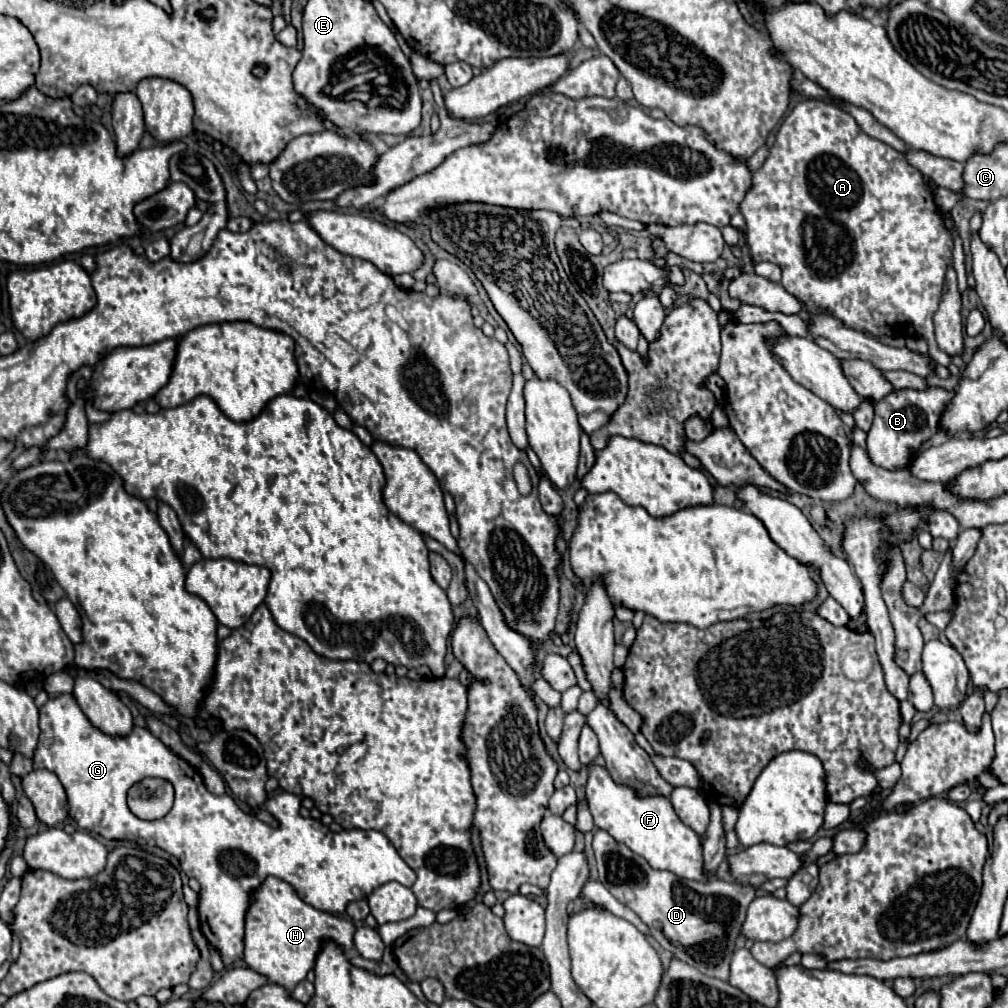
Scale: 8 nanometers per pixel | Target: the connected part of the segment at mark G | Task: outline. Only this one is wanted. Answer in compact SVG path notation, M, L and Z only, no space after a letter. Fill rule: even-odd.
M59 695L55 699L49 699L43 707L39 707L39 729L41 729L41 741L35 749L33 767L49 769L59 777L61 785L67 791L69 815L71 819L75 819L75 823L81 829L97 833L103 839L117 839L117 841L145 839L149 843L153 841L157 847L161 847L163 851L179 859L181 871L187 877L195 877L199 881L201 931L207 937L207 941L221 953L225 965L231 965L243 957L247 905L251 901L253 891L269 875L287 881L305 903L327 913L345 913L347 903L367 897L375 887L387 881L397 881L405 887L411 887L415 883L413 869L399 857L399 853L383 833L363 831L363 829L333 833L321 821L315 821L311 817L309 819L301 817L299 815L301 797L293 793L279 793L265 803L265 809L281 823L275 829L259 821L257 817L243 813L227 793L223 795L209 793L199 769L189 765L185 759L177 757L167 745L163 745L157 737L153 737L149 729L135 725L129 735L105 735L85 717L85 713L75 703L73 695ZM145 777L165 779L175 789L175 801L171 811L165 817L155 821L143 821L135 817L127 807L127 789L131 789L135 783L143 781Z

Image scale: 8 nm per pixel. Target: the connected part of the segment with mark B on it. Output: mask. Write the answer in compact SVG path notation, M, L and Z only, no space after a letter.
M927 387L923 391L915 389L901 389L889 393L875 403L875 419L867 433L867 453L869 459L883 469L901 469L909 465L911 449L917 451L923 441L931 439L939 431L939 419L953 395L941 387Z

